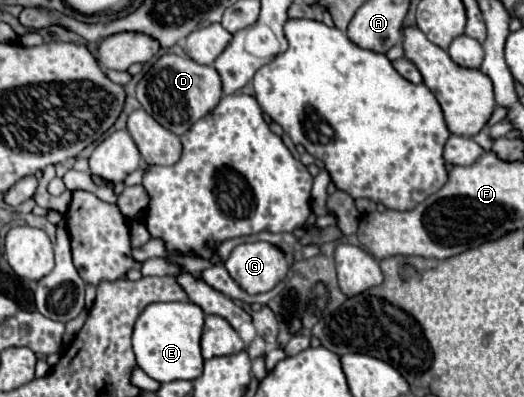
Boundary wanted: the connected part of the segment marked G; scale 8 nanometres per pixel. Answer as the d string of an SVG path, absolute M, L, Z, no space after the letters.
M253 241L237 245L225 261L225 269L239 287L249 295L257 295L271 291L279 281L283 281L289 265L279 247L265 241Z

